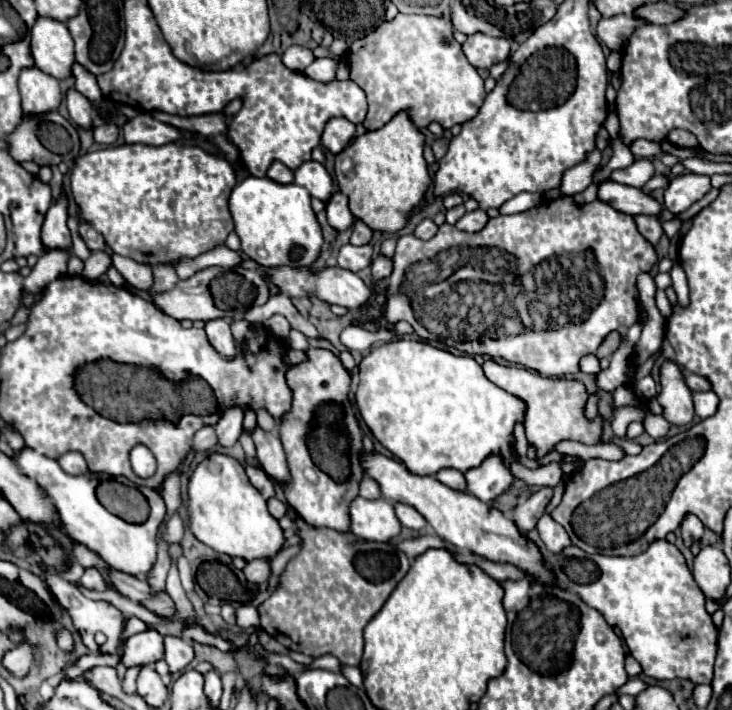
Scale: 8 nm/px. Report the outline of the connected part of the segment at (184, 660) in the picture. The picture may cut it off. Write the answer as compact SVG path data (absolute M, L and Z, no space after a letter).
M168 635L168 637L164 637L164 645L166 645L164 659L166 659L172 673L182 671L194 659L194 649L192 649L190 641Z

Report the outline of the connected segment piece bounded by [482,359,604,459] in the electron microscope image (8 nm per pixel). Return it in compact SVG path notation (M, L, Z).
M488 359L484 365L484 375L504 391L512 393L514 397L522 399L526 405L524 413L524 427L526 427L526 439L528 443L536 449L536 459L542 459L544 455L552 453L554 447L560 441L580 441L584 445L596 445L602 441L602 429L604 429L604 419L602 415L596 415L594 419L588 419L584 415L586 407L586 387L582 381L576 379L548 379L540 377L538 373L518 367L518 365L498 365L492 359Z

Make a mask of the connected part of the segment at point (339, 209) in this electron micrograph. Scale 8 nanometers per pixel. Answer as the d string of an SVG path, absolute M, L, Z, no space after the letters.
M336 191L332 199L326 203L326 213L328 213L328 223L336 231L346 231L350 225L354 225L354 215L348 209L348 197L340 191Z

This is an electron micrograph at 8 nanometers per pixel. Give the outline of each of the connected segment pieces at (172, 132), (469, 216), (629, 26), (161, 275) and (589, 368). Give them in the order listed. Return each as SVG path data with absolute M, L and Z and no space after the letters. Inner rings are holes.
M138 113L124 125L126 143L142 143L142 145L166 145L182 139L184 133L174 129L172 125L156 121L150 113Z
M476 209L476 211L470 211L470 213L466 213L458 223L456 223L456 227L460 229L460 231L468 231L468 233L474 233L474 231L480 231L484 225L488 223L488 215L486 215L486 211L482 211L482 209Z
M630 15L602 17L596 27L596 35L608 49L622 51L630 33L634 33L634 29L638 29L638 25L644 25L644 23L648 21L638 21L638 17L630 17Z
M154 265L154 291L168 291L178 283L178 275L172 265Z
M588 355L588 357L584 357L582 361L580 361L580 369L584 371L584 373L598 373L600 371L600 361L598 361L598 357L596 355Z

